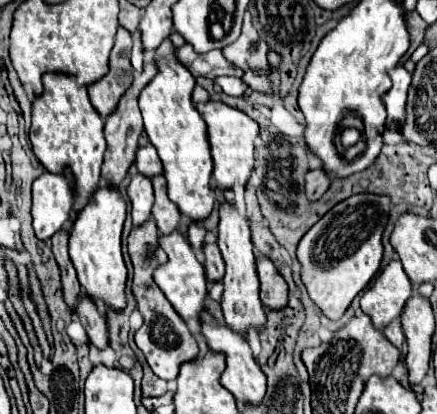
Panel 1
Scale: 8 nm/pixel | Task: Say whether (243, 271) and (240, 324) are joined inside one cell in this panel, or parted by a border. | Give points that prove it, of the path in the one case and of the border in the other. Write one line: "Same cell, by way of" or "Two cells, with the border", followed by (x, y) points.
Same cell, by way of (249, 316)

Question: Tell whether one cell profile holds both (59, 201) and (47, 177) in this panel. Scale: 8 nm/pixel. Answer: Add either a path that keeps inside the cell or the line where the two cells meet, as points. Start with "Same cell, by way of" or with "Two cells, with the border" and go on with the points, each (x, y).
Same cell, by way of (59, 185)

